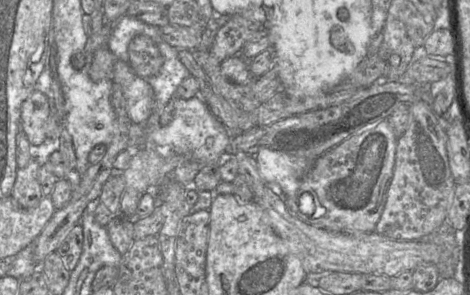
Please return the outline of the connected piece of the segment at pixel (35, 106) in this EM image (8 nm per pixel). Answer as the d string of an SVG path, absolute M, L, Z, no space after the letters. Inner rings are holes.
M34 90L21 105L21 130L32 146L41 145L45 138L45 125L50 114L45 93Z

